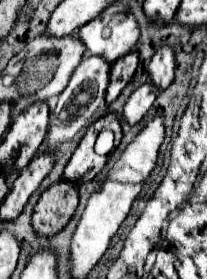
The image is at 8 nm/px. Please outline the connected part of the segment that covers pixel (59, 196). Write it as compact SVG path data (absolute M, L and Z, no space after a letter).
M60 180L52 184L40 196L34 208L34 216L32 216L34 230L46 238L58 234L72 218L76 206L78 206L78 184L76 182Z

